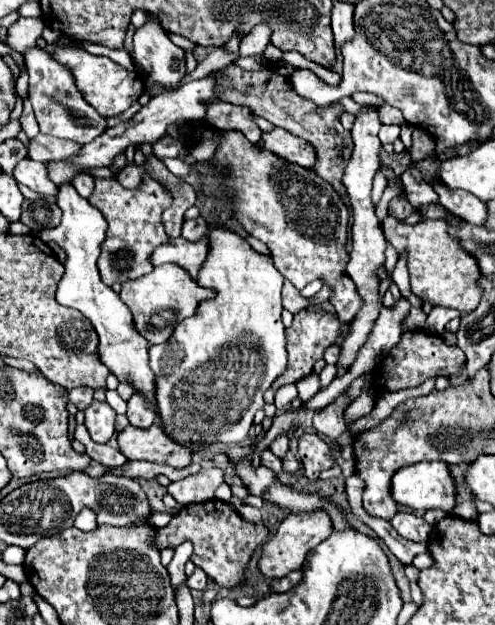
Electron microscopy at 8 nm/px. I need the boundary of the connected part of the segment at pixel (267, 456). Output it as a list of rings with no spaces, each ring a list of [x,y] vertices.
[[[263,451],[263,453],[261,453],[261,463],[263,463],[265,467],[269,467],[271,471],[275,471],[275,473],[281,473],[281,471],[283,471],[281,459],[279,459],[277,455],[273,455],[271,451]]]

